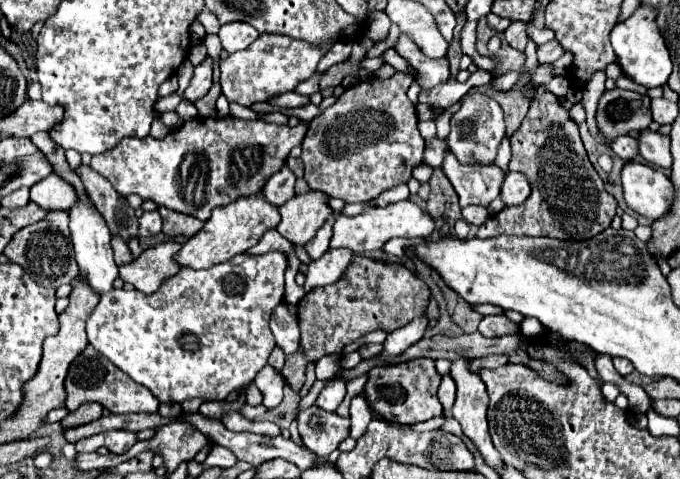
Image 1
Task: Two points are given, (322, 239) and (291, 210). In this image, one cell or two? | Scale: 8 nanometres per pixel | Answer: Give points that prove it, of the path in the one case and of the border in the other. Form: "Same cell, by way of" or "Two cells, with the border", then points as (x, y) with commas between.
Two cells, with the border (303, 246), (310, 242), (312, 237), (316, 236), (318, 229), (330, 217), (335, 216)

